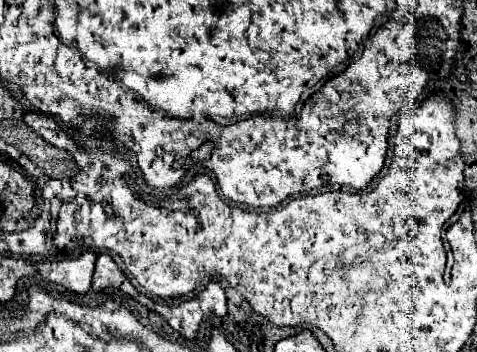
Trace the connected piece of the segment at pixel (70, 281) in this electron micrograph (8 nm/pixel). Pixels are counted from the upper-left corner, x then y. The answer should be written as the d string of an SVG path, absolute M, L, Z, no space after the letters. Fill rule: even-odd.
M84 252L80 258L74 258L74 260L42 262L42 264L38 264L36 274L40 274L48 282L62 284L64 288L68 288L76 294L86 294L92 286L96 258L98 256L94 252Z

